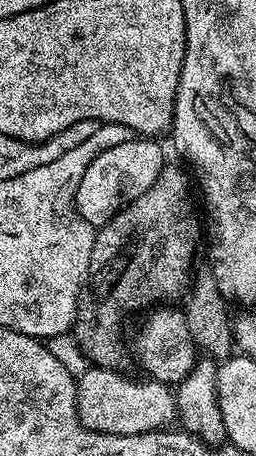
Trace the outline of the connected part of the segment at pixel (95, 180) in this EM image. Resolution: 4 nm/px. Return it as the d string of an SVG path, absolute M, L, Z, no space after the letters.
M135 136L128 144L120 144L116 148L108 148L108 152L100 152L92 164L88 164L88 172L84 172L84 180L80 180L80 188L76 188L74 206L78 215L92 227L101 228L108 220L120 213L136 196L148 192L160 176L164 159L162 146L158 140L146 136Z

